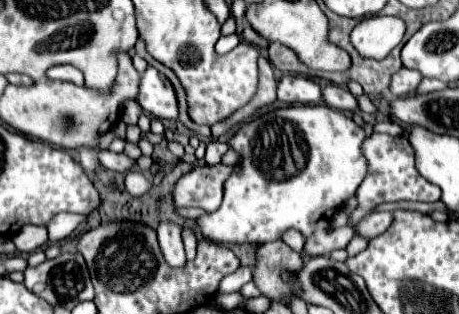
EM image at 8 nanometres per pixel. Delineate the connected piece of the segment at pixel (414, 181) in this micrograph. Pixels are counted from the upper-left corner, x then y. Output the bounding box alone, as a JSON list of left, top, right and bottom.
[349,133,441,227]

